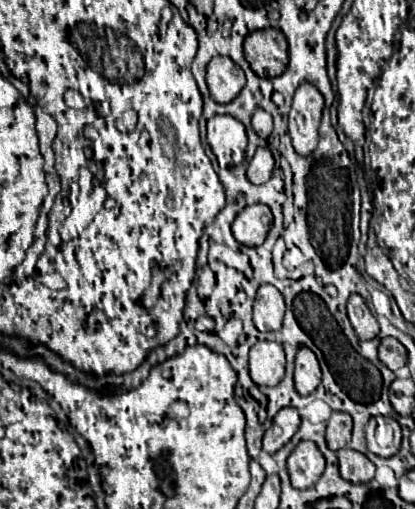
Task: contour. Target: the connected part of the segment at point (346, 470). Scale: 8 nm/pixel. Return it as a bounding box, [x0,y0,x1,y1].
[337,448,375,484]

